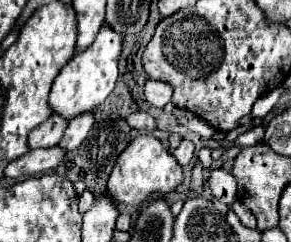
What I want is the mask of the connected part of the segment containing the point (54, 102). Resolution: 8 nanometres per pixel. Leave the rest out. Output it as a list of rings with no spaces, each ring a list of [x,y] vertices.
[[[103,23],[103,27],[99,29],[99,35],[95,37],[95,43],[91,43],[87,51],[77,51],[63,65],[63,71],[55,77],[51,93],[49,93],[51,109],[65,119],[73,119],[81,113],[93,111],[99,103],[103,103],[107,95],[113,91],[115,81],[119,77],[121,51],[123,51],[123,37]]]

